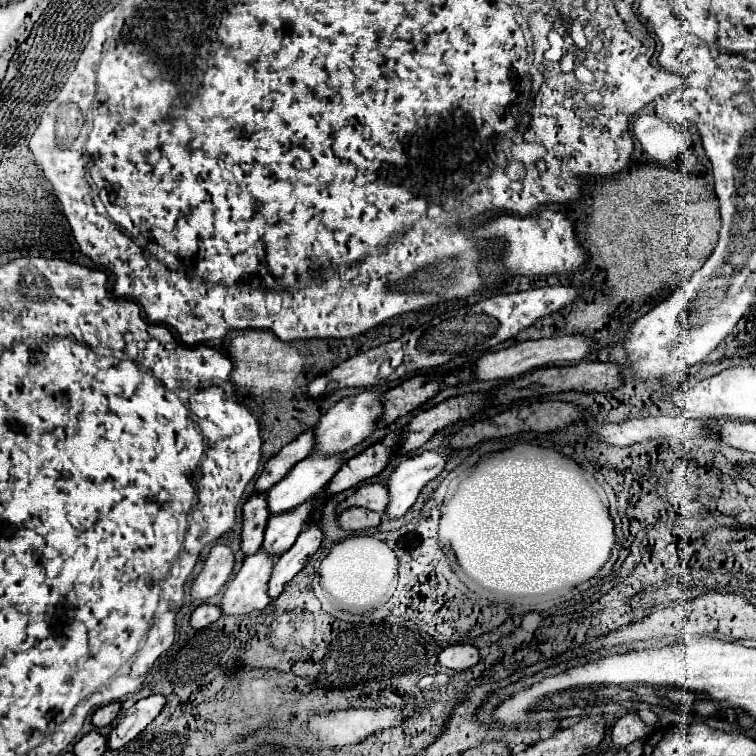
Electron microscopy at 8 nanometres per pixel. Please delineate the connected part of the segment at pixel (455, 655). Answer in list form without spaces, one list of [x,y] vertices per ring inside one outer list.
[[[459,643],[459,645],[451,645],[447,649],[443,649],[439,653],[439,663],[443,667],[461,671],[461,669],[469,669],[479,661],[479,651],[469,645],[469,643]]]

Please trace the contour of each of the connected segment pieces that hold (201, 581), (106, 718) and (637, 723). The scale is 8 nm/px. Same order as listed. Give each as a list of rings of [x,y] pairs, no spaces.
[[[213,545],[207,561],[203,563],[201,573],[191,583],[193,599],[209,599],[221,591],[221,587],[229,581],[233,573],[233,553],[227,545]]]
[[[111,703],[111,705],[105,705],[105,707],[101,707],[101,709],[97,709],[97,711],[93,713],[91,723],[93,723],[95,727],[105,727],[105,725],[109,725],[109,723],[117,717],[119,709],[121,709],[121,703]]]
[[[627,713],[615,723],[611,737],[613,737],[613,745],[625,747],[637,739],[647,739],[649,733],[651,733],[649,727],[639,719],[637,713]]]

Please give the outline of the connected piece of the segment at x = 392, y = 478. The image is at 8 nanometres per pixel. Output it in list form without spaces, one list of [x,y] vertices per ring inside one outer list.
[[[441,447],[415,457],[407,457],[397,465],[397,469],[385,481],[385,487],[389,489],[389,505],[383,519],[399,519],[411,509],[423,485],[443,471],[447,453],[449,451]]]

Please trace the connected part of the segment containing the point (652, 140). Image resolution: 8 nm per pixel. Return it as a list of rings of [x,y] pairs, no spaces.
[[[639,115],[633,123],[633,133],[641,147],[657,161],[669,161],[687,149],[685,129],[671,127],[655,115]]]

